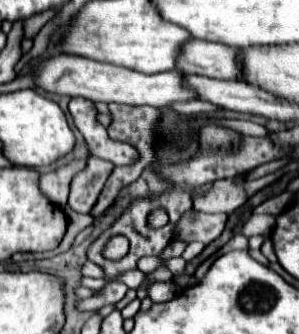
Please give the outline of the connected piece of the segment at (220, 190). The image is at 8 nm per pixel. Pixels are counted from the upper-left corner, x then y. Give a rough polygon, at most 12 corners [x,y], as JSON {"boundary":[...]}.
{"boundary":[[215,181],[197,211],[231,213],[245,203],[237,181]]}

